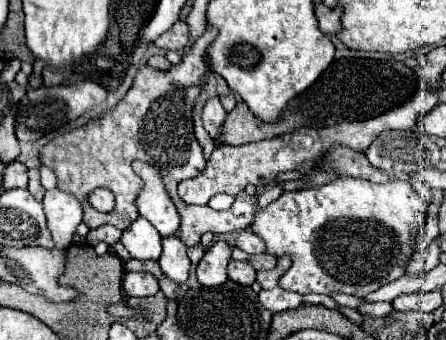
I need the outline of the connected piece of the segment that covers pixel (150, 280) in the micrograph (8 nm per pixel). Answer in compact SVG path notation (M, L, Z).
M126 273L122 279L122 289L128 297L148 297L160 291L156 277L150 273Z

